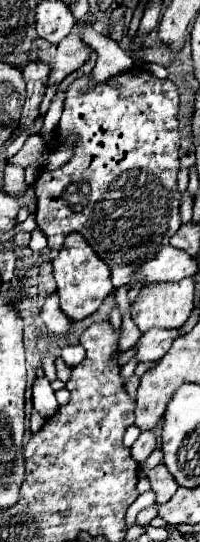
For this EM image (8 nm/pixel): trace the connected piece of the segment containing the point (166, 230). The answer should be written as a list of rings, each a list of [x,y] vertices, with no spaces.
[[[134,67],[122,75],[116,75],[92,89],[90,75],[74,81],[66,91],[66,105],[56,130],[54,145],[65,145],[72,133],[80,137],[72,159],[56,169],[42,171],[36,181],[38,217],[36,223],[48,237],[48,247],[62,247],[66,235],[80,233],[96,255],[108,265],[114,287],[126,285],[130,273],[142,267],[142,261],[150,261],[158,249],[162,249],[172,235],[176,235],[180,223],[180,191],[176,175],[180,169],[178,149],[178,87],[170,79],[158,79],[148,69]]]

